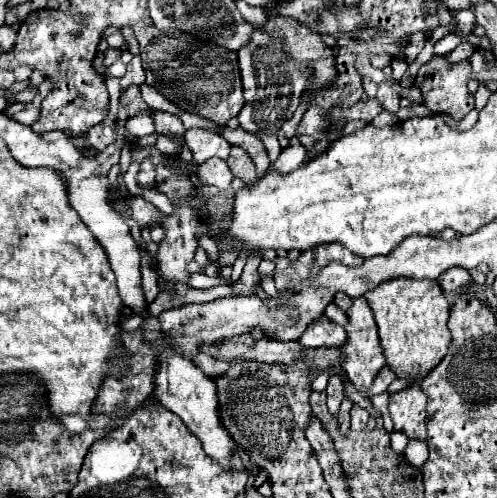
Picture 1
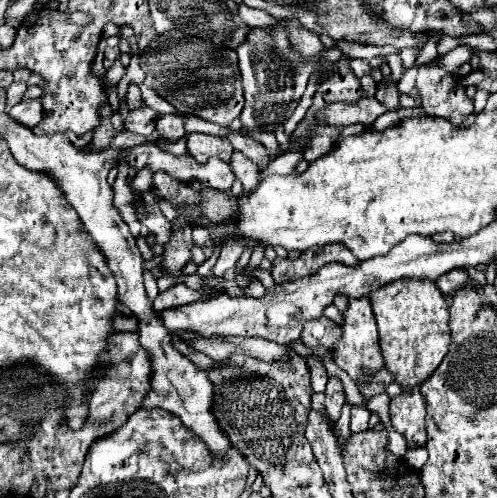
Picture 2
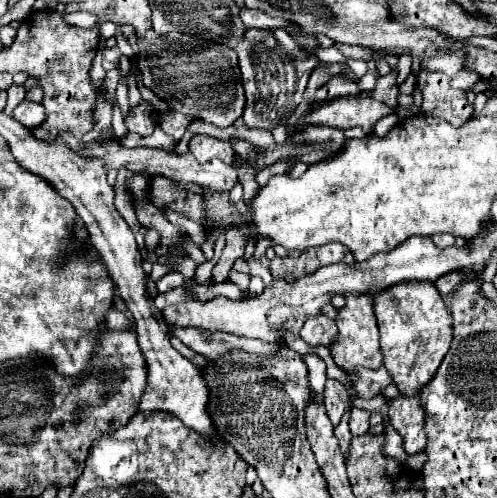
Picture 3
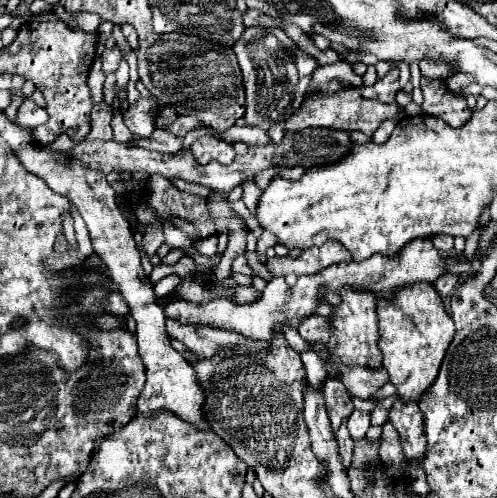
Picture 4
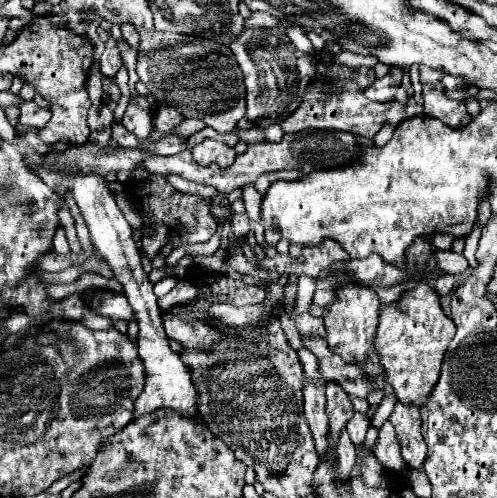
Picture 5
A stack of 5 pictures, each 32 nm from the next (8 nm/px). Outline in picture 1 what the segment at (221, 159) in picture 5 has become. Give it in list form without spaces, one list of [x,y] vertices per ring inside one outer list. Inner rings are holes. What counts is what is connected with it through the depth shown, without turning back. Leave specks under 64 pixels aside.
[[[198,128],[186,130],[184,140],[186,140],[186,146],[192,150],[196,164],[204,164],[212,156],[226,160],[232,150],[228,140],[224,140],[220,134],[208,132],[208,130],[198,130]]]

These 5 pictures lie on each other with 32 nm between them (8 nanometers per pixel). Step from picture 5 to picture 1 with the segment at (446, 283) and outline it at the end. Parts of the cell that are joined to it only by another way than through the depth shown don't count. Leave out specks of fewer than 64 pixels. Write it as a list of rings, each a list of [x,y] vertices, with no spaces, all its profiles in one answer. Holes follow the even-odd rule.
[[[450,268],[450,270],[444,272],[436,282],[440,284],[440,288],[442,288],[444,292],[454,292],[454,290],[470,284],[470,274],[468,274],[464,268]]]

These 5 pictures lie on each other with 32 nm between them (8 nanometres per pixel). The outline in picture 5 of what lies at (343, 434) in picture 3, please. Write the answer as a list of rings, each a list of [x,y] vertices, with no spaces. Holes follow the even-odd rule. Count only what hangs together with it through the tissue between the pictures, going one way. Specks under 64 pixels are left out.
[[[344,430],[342,436],[340,436],[338,464],[340,464],[340,472],[338,472],[338,474],[340,474],[342,482],[348,482],[348,480],[350,480],[350,474],[352,474],[352,470],[354,470],[354,466],[356,466],[356,450],[354,450],[354,446],[352,446],[346,430]]]

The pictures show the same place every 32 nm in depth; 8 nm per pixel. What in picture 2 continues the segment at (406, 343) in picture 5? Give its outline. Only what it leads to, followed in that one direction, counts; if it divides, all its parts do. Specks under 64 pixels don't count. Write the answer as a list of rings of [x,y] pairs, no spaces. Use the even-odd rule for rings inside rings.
[[[398,280],[398,282],[386,284],[386,286],[378,288],[376,292],[368,294],[368,298],[372,302],[374,316],[378,322],[380,348],[382,348],[386,368],[394,374],[394,380],[402,386],[402,390],[410,392],[416,386],[420,386],[428,376],[432,376],[432,372],[440,366],[442,358],[448,354],[448,346],[450,346],[448,304],[446,304],[442,292],[438,290],[438,286],[428,280]]]

